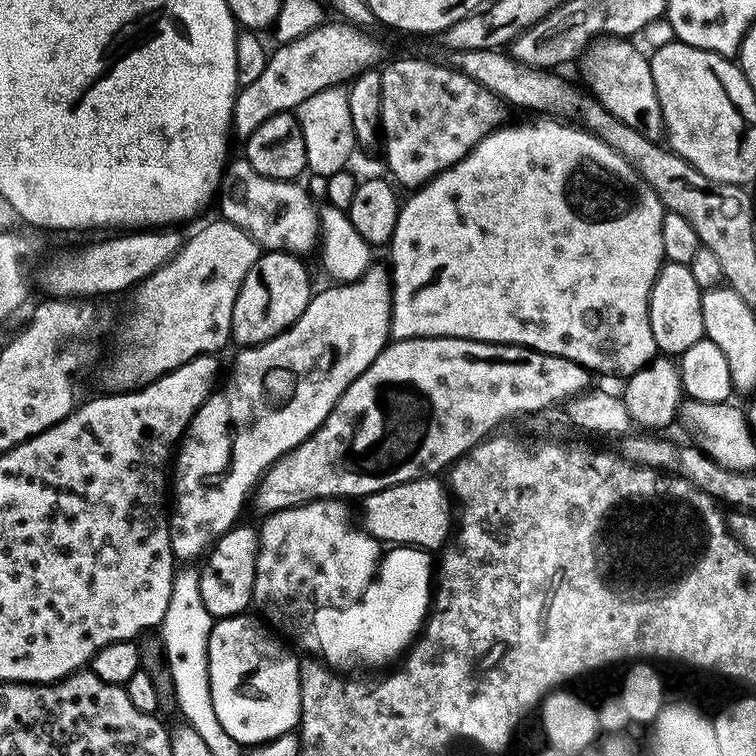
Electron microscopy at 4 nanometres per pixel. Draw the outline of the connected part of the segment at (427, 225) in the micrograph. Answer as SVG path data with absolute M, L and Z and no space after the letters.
M534 118L525 124L512 124L509 128L493 129L457 164L432 177L427 184L419 185L416 192L400 205L398 222L390 241L392 264L392 340L413 340L419 336L453 336L467 340L481 340L487 344L521 344L546 354L578 362L593 374L599 372L624 372L631 374L655 360L658 349L654 333L650 330L650 290L666 262L662 246L662 222L666 211L646 181L637 178L632 188L624 188L616 176L592 168L580 160L580 140L576 140L576 126L556 118Z

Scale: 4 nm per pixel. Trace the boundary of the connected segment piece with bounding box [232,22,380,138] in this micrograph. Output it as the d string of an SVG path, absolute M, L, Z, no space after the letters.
M325 22L317 26L314 30L310 30L310 34L302 34L302 38L294 38L294 42L282 44L269 55L266 62L266 70L262 70L259 78L254 78L254 82L243 85L236 93L236 105L232 111L232 132L240 135L240 138L246 138L250 134L254 134L254 130L258 130L258 126L262 126L262 122L266 122L266 118L270 118L279 112L292 112L300 103L306 102L314 94L319 91L325 91L327 88L335 88L343 85L345 82L351 81L359 72L371 66L379 65L380 60L380 44L365 29L356 27L347 22L337 22L331 24Z

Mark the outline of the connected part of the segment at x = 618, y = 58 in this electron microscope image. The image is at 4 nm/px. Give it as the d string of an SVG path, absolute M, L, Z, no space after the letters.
M604 38L587 49L591 91L597 102L614 118L638 130L638 134L659 141L666 131L658 90L654 90L654 74L650 74L650 59L647 55L643 56L632 43L628 38Z

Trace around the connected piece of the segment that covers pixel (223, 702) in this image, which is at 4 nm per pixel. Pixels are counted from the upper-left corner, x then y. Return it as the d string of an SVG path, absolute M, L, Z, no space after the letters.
M255 615L221 616L213 623L208 635L210 698L214 714L218 714L218 722L222 722L222 730L226 730L226 734L230 734L230 738L234 738L237 744L266 744L282 734L293 731L299 725L300 660L295 654L297 655L263 619Z

